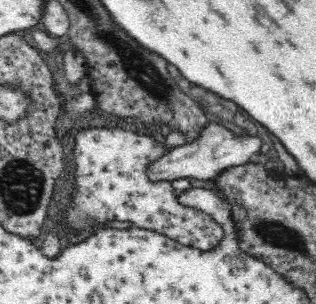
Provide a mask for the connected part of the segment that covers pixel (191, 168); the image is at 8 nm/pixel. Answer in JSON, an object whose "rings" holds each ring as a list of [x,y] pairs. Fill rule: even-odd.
{"rings":[[[220,119],[208,120],[193,142],[175,147],[172,152],[169,152],[169,155],[165,155],[155,164],[151,164],[149,166],[149,179],[151,181],[159,179],[174,181],[189,177],[213,181],[215,178],[219,178],[227,168],[247,163],[249,157],[259,153],[261,148],[262,142],[258,137],[236,138],[221,123]]]}

